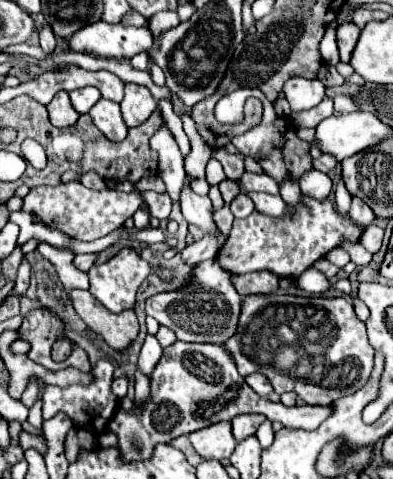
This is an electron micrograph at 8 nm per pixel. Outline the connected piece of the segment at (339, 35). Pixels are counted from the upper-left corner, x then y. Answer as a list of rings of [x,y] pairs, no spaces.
[[[340,23],[336,29],[336,41],[338,41],[338,49],[340,49],[340,61],[348,63],[350,61],[350,53],[356,45],[360,37],[360,27],[356,23]]]

